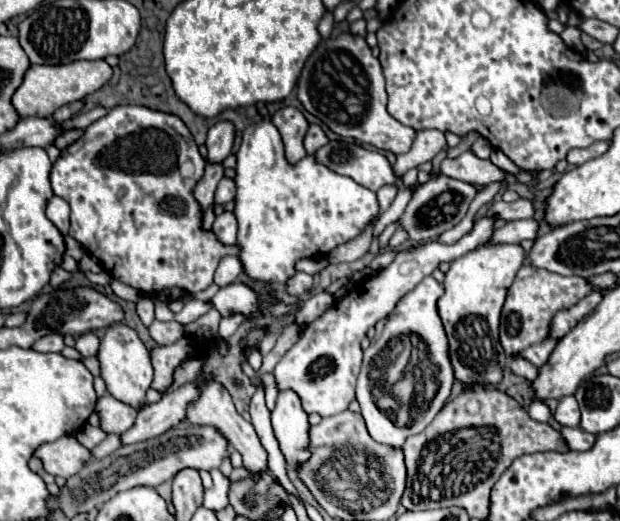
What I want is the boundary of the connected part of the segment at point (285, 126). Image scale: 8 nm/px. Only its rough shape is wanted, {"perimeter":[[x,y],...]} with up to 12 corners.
{"perimeter":[[286,106],[272,116],[282,136],[288,162],[306,156],[302,140],[308,120]]}

